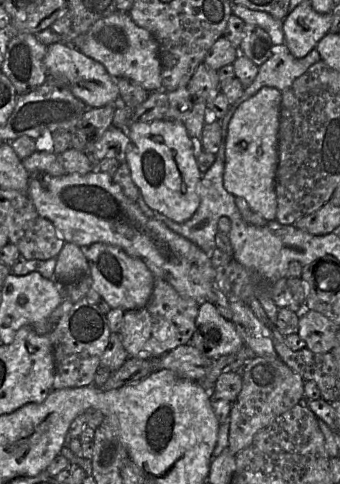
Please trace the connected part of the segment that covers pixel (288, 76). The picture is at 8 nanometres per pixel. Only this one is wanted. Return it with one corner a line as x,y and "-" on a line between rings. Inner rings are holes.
285,43
273,45
271,51
271,57
259,66
255,80
244,89
242,96
230,105
228,112
222,118
221,124
224,124
222,138
227,137
228,124
240,104
255,95
263,87
273,87
281,92
287,90
311,65
321,60
316,49
310,51
303,58
296,58
290,53

